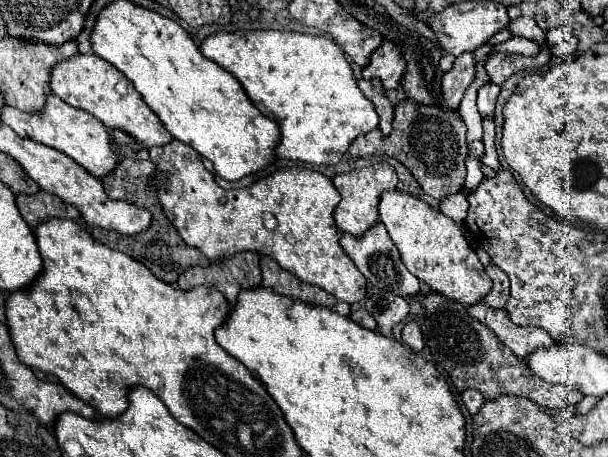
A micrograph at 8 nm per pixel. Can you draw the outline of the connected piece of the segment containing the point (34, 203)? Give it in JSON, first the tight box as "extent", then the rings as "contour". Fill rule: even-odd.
{"extent":[16,191,80,229],"contour":[[[38,191],[36,195],[16,195],[16,205],[24,217],[24,221],[34,229],[40,221],[50,219],[50,217],[64,217],[64,219],[74,219],[80,221],[80,213],[78,209],[74,209],[72,205],[66,205],[60,197],[56,197],[54,193],[46,193],[46,191]]]}

